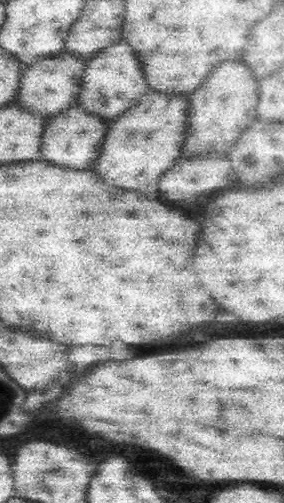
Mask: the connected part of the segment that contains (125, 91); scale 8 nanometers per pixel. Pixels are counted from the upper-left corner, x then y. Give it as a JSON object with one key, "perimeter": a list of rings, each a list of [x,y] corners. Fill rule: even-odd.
{"perimeter":[[[124,35],[115,42],[93,53],[88,62],[83,81],[83,92],[78,102],[86,104],[89,111],[114,120],[117,116],[133,107],[143,96],[150,92],[151,82],[148,79],[146,64],[139,56],[138,50]]]}

